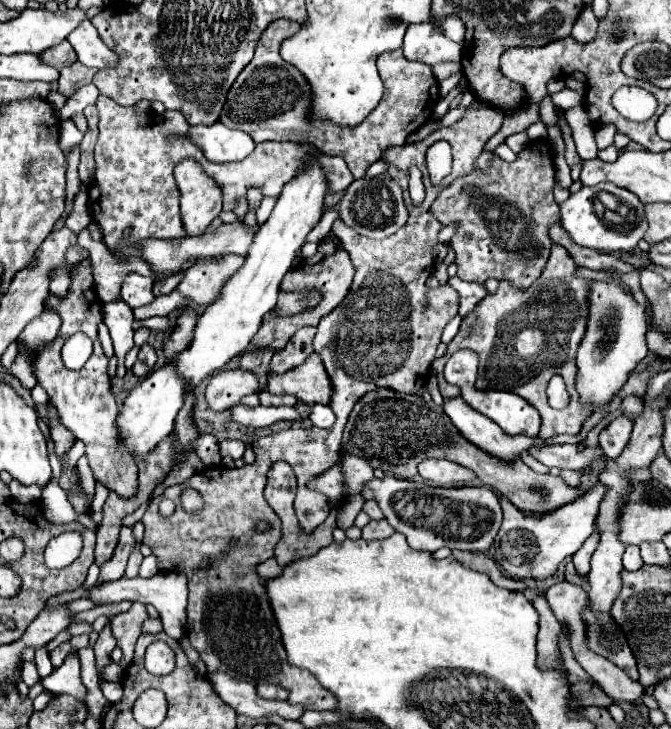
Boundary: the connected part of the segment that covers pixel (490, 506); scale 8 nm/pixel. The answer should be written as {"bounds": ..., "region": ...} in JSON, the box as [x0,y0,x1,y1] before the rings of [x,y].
{"bounds":[366,476,502,554],"region":[[[386,476],[386,478],[372,478],[366,484],[366,488],[374,492],[374,500],[378,502],[388,524],[396,532],[404,534],[410,548],[414,550],[436,552],[440,546],[448,546],[448,548],[470,550],[474,554],[480,554],[490,548],[502,522],[502,508],[498,494],[486,486],[436,488],[426,482],[418,484],[418,482]]]}

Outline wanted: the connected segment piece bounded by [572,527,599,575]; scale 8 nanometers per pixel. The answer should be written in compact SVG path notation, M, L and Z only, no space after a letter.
M595 527L593 533L585 540L581 548L572 556L572 561L578 573L587 575L590 570L590 559L597 548L599 533Z

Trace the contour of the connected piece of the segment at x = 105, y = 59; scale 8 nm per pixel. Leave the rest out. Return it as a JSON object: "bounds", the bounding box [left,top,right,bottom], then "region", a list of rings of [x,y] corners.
{"bounds":[68,22,118,68],"region":[[[82,22],[70,36],[68,42],[72,44],[72,48],[78,54],[78,60],[88,66],[88,68],[114,68],[118,64],[118,56],[116,52],[112,52],[102,38],[98,36],[96,28],[92,26],[92,22]]]}

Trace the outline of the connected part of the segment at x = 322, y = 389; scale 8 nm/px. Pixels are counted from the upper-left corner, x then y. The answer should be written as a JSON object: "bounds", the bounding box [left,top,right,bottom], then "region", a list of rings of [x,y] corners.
{"bounds":[268,354,330,404],"region":[[[310,354],[300,366],[284,372],[284,374],[268,374],[268,392],[272,394],[296,394],[300,402],[308,404],[328,404],[330,400],[330,378],[326,378],[326,370],[318,354]]]}

